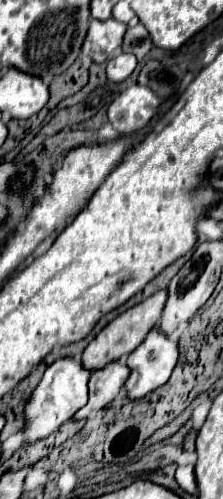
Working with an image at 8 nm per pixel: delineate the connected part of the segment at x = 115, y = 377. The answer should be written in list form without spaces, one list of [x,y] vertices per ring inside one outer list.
[[[110,361],[102,369],[92,371],[88,403],[76,413],[74,419],[84,419],[84,417],[90,417],[92,413],[104,409],[124,387],[128,373],[130,373],[130,369],[120,361]]]

